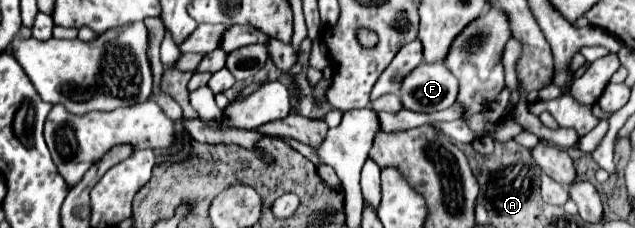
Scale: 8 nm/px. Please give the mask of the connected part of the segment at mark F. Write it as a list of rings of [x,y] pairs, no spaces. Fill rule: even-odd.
[[[422,62],[402,82],[402,104],[414,112],[438,112],[450,108],[458,96],[458,80],[444,64]]]

